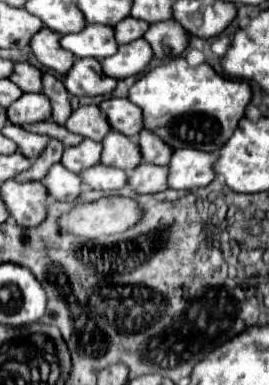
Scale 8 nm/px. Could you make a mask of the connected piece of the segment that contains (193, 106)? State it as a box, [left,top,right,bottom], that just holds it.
[128,56,252,152]

